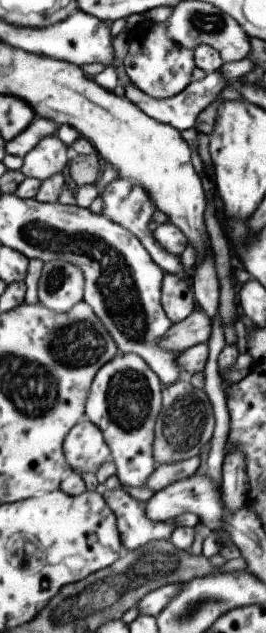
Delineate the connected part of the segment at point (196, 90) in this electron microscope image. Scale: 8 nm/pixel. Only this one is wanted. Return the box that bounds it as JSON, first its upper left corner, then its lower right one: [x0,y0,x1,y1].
[122,71,228,132]

